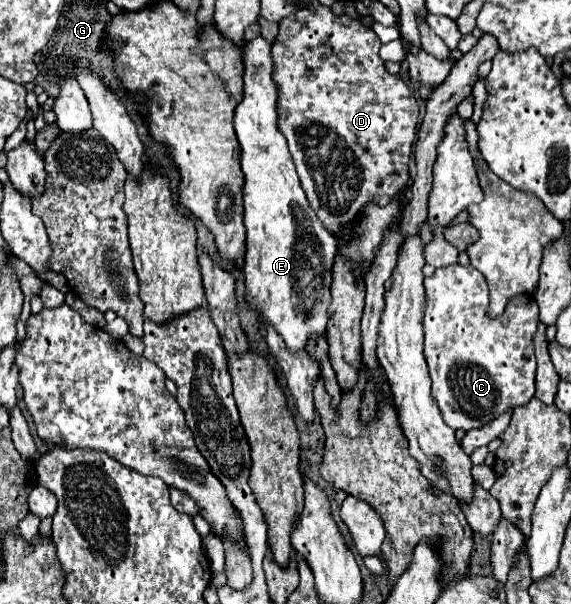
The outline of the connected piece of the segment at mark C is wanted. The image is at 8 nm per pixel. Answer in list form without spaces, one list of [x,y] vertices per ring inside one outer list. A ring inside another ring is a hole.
[[[460,263],[436,269],[432,277],[424,279],[426,301],[422,315],[424,329],[424,357],[428,361],[432,379],[432,399],[438,403],[448,427],[470,431],[484,427],[498,415],[526,405],[536,393],[536,353],[534,335],[538,331],[538,305],[530,295],[510,299],[506,311],[498,319],[486,317],[486,279],[474,269]]]

